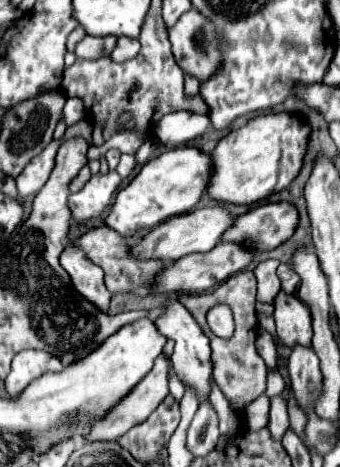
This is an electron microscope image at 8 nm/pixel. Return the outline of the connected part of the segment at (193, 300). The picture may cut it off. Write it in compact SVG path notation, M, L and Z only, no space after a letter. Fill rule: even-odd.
M242 270L238 274L234 274L228 282L236 282L234 286L230 286L232 290L214 290L214 292L204 292L204 294L194 294L194 292L178 292L178 302L194 316L194 320L198 320L202 332L206 332L206 336L210 338L210 348L212 348L212 360L214 360L214 380L220 386L220 390L224 392L224 396L228 400L232 400L238 406L246 406L248 402L256 400L264 388L266 388L266 364L264 360L258 356L254 340L256 340L256 326L258 326L258 318L256 318L256 276L252 270ZM216 302L226 302L226 304L236 304L242 302L242 308L234 308L234 318L242 320L242 324L236 324L234 336L230 340L222 340L216 334L212 334L212 330L206 324L206 312L216 304Z

